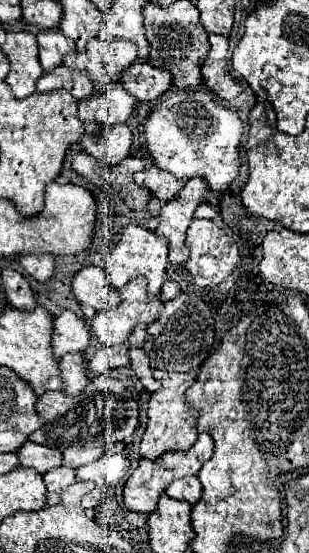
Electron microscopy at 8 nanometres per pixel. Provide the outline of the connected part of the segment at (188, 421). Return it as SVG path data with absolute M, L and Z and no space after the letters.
M155 371L155 377L161 377L163 387L155 393L151 393L151 401L149 401L149 423L145 429L145 435L141 439L141 457L147 459L155 459L165 451L173 451L173 449L189 449L199 433L195 433L195 417L199 415L199 411L195 411L187 401L185 401L185 391L187 387L191 387L193 377L191 373L167 373L167 371Z

